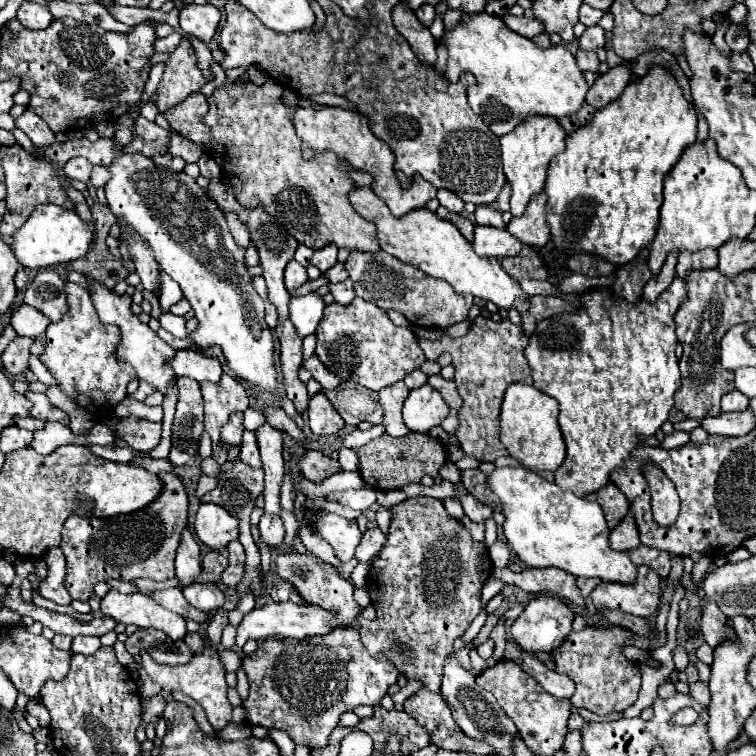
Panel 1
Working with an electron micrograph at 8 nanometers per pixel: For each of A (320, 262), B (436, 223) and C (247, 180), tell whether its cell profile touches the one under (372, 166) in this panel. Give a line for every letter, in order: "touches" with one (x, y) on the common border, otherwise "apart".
A: apart
B: touches (389, 208)
C: touches (326, 152)

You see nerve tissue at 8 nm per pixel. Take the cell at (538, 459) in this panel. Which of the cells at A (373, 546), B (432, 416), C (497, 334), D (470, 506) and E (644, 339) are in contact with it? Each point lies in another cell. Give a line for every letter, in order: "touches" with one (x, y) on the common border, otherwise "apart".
A: apart
B: apart
C: touches (500, 411)
D: apart
E: touches (557, 421)

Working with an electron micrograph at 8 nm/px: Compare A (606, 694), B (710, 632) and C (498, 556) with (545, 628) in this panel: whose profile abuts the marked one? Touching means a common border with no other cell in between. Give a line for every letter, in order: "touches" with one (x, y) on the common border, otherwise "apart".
A: touches (561, 642)
B: apart
C: apart

